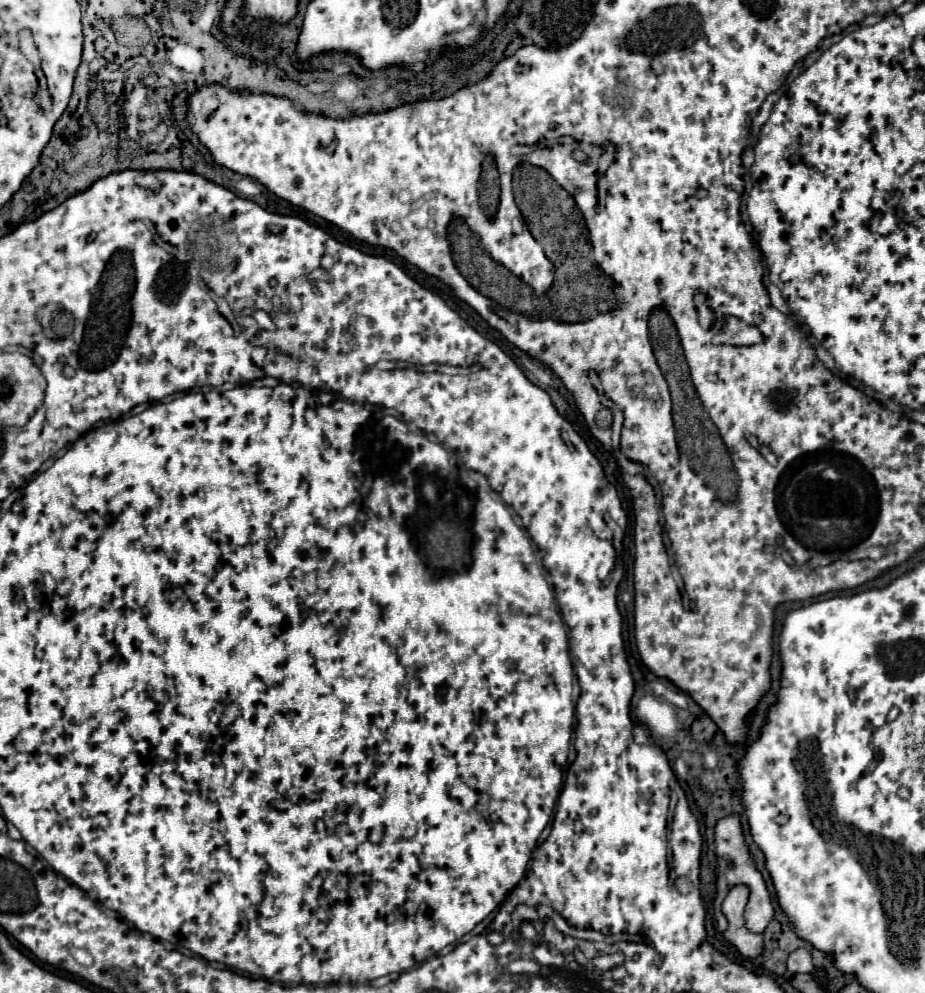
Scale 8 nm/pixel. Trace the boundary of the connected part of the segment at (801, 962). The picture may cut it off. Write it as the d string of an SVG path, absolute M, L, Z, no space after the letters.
M796 949L794 953L790 953L786 965L788 965L788 971L792 973L812 973L814 971L812 955L806 949Z

